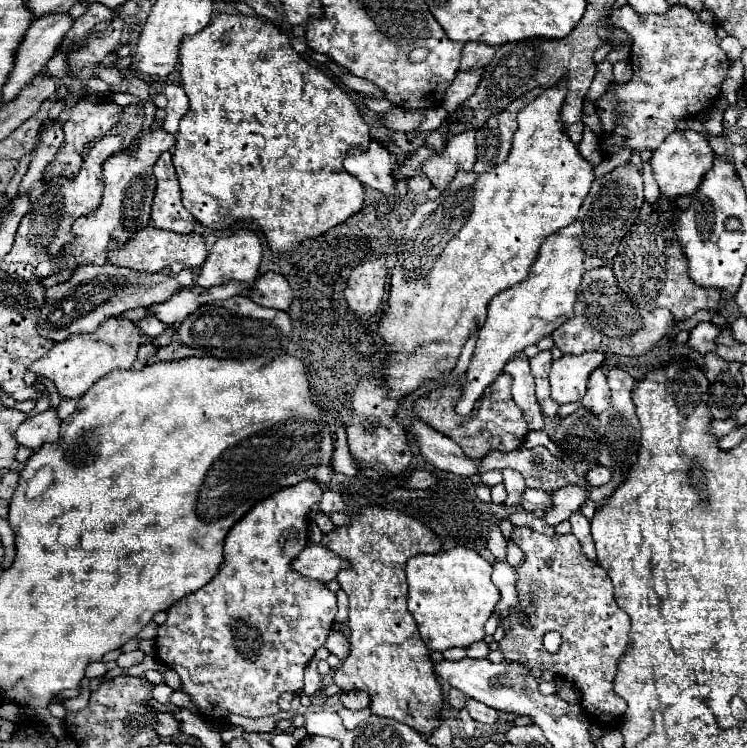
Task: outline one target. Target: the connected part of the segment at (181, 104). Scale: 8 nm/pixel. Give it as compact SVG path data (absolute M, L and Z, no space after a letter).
M168 85L164 89L164 95L168 97L164 129L168 133L178 133L178 121L188 111L188 97L186 97L186 93L184 93L184 89L180 85Z

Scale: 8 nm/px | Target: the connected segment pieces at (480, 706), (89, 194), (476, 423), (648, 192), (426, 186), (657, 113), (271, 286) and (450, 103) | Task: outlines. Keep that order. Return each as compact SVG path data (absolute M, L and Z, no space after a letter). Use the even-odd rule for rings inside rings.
M468 699L466 703L466 709L470 713L470 717L478 723L486 723L486 725L494 725L498 723L498 711L494 711L492 707L484 705L484 703L478 703L476 699Z
M118 135L114 137L102 137L94 143L94 147L88 151L82 169L78 175L70 179L52 179L40 189L30 191L30 211L24 215L18 231L16 231L16 241L12 251L4 257L8 263L30 263L38 265L40 261L52 259L64 245L66 241L72 241L72 223L82 217L94 213L98 209L98 203L102 199L102 161L106 161L110 155L122 151L122 139Z
M508 373L500 375L488 389L486 393L478 399L476 403L476 413L472 413L472 417L460 417L456 413L446 413L438 399L440 399L440 391L432 391L428 397L418 399L414 411L418 413L418 417L422 421L426 421L430 427L434 427L436 431L440 431L442 435L454 439L462 451L472 457L472 459L482 459L486 457L490 451L498 449L498 451L514 451L524 443L524 437L528 433L528 425L522 417L522 411L518 409L518 405L514 403L512 395L510 395L510 385L512 385L512 377Z
M642 163L644 167L644 201L646 203L658 203L658 197L660 197L660 189L658 189L658 183L652 175L652 169L650 169L650 163Z
M418 169L418 173L414 173L414 177L410 177L406 183L408 183L408 189L412 189L414 193L424 193L424 191L430 191L432 187L430 179L422 173L422 169Z
M624 5L624 7L612 11L610 21L612 21L614 25L618 25L620 29L624 29L624 31L632 37L632 53L630 53L630 61L632 61L632 65L638 65L638 67L634 67L634 75L632 75L630 81L626 81L626 83L612 83L610 89L596 101L596 111L598 111L598 117L600 117L602 123L602 132L606 134L602 135L600 138L601 150L606 157L618 153L622 147L628 147L630 151L640 151L640 153L642 153L642 151L654 151L654 149L656 149L670 133L676 131L676 123L678 123L678 121L682 121L682 119L692 119L692 117L698 117L698 115L704 115L706 111L710 111L710 109L714 107L714 103L718 101L718 95L720 95L720 85L722 85L722 81L724 81L726 75L728 75L730 61L728 61L726 53L720 49L720 37L716 35L714 27L708 25L708 23L702 23L700 17L698 17L696 13L692 13L690 9L686 9L686 7L682 7L682 5L672 7L666 15L644 15L644 17L636 15L634 9L632 9L630 5Z
M262 273L256 283L248 289L248 297L262 305L262 307L272 307L272 309L282 309L286 311L290 305L290 285L286 279L278 273Z
M470 69L470 71L458 71L456 79L452 81L452 85L446 91L446 99L442 103L442 107L450 113L456 111L460 107L460 103L464 99L468 99L470 95L474 95L478 83L482 77L482 69Z

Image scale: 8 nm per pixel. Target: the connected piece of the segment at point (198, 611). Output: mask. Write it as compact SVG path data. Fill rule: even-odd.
M302 481L294 487L286 487L282 489L280 493L274 493L272 497L260 501L256 507L252 507L250 513L246 513L228 533L226 537L226 543L224 543L224 563L218 571L218 575L208 583L204 585L200 591L196 593L190 593L186 595L182 601L174 603L174 607L170 607L168 611L168 619L164 625L158 625L158 631L156 631L156 659L160 663L164 663L166 667L174 669L178 675L180 675L180 691L184 691L186 695L190 695L194 707L200 711L200 715L204 715L208 721L224 721L230 713L234 715L246 715L246 717L262 717L262 715L274 715L280 711L278 707L278 697L284 693L284 691L292 691L292 693L298 693L302 691L302 677L304 677L304 669L308 665L308 661L314 657L314 651L324 647L326 643L326 637L330 635L332 631L332 623L334 623L334 617L336 617L336 595L332 591L326 589L326 585L322 581L316 581L316 579L310 579L298 571L294 571L290 567L290 561L294 561L294 557L298 557L298 553L302 551L302 547L308 545L308 527L310 527L310 511L312 511L312 505L318 503L322 499L322 487L314 481Z

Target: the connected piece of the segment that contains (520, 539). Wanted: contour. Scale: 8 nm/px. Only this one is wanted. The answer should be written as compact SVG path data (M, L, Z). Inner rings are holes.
M516 527L512 541L524 551L524 563L516 567L520 605L510 609L508 619L512 621L512 631L500 641L500 651L504 653L506 661L522 661L522 665L526 665L530 671L548 669L576 683L576 689L582 695L582 705L588 711L588 717L596 723L604 723L604 727L618 725L624 715L626 701L614 693L614 677L618 673L618 663L628 649L630 617L616 605L614 587L608 573L598 563L590 563L584 557L582 547L574 535L546 537L532 529ZM546 631L558 631L562 635L562 645L558 653L548 653L544 649L542 637Z

